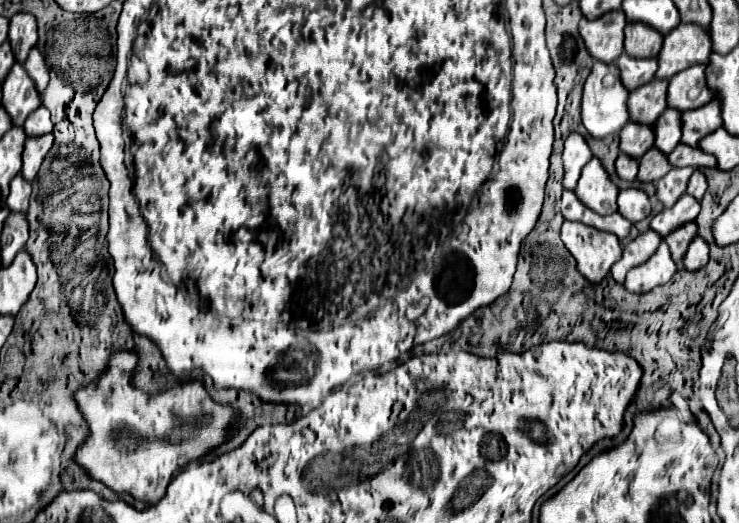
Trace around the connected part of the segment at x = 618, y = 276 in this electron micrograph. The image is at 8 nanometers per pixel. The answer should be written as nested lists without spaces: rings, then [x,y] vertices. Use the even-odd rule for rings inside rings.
[[[648,229],[648,231],[642,233],[642,235],[638,235],[634,241],[630,241],[630,243],[624,247],[622,259],[620,259],[618,263],[614,263],[614,267],[612,267],[612,271],[610,271],[612,279],[614,279],[616,283],[624,283],[626,273],[628,273],[632,267],[636,267],[636,265],[646,263],[646,261],[654,255],[654,251],[658,249],[660,243],[662,243],[662,235],[656,233],[656,231],[652,231],[652,229]]]

